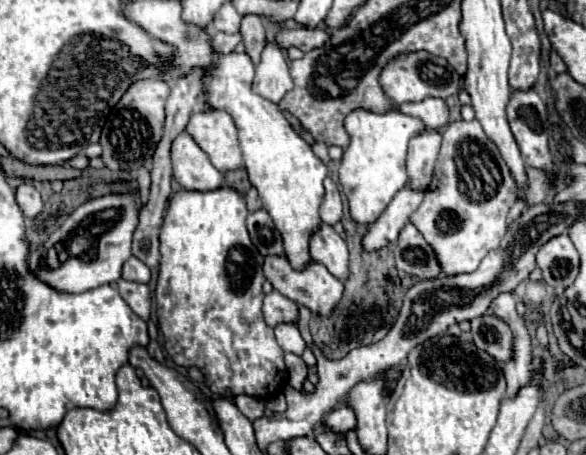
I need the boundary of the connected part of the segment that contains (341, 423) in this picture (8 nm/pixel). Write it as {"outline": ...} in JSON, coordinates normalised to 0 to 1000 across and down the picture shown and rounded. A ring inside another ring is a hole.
{"outline":[[[577,888],[573,901],[567,901],[567,905],[560,910],[556,932],[560,932],[567,945],[573,945],[573,949],[587,949],[587,945],[597,945],[597,941],[608,936],[608,914],[604,914],[604,905],[601,905],[594,892]]]}

